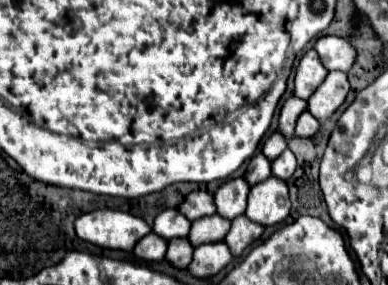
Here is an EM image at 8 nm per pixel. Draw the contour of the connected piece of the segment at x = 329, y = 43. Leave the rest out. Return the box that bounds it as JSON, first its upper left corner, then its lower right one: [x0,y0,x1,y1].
[315,36,357,72]

